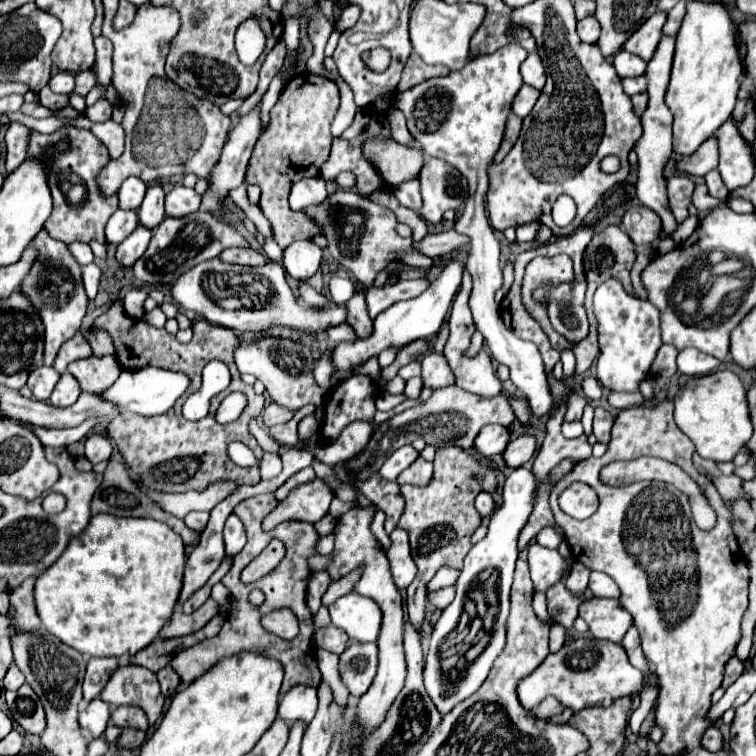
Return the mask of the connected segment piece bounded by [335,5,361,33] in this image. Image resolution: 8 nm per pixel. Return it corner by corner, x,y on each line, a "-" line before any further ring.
349,5
349,7
341,13
341,17
337,19
337,25
335,25
337,31
341,31
341,33
347,31
347,29
359,19
359,13
361,13
361,9
359,9
357,5

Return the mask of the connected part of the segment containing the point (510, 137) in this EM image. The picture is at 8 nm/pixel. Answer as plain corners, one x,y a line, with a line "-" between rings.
509,115
507,117
507,129
505,129
505,137
503,137
503,143
501,143
501,147
499,147
499,151
495,153
495,163
501,163
501,159
505,159
505,155
509,153
509,149
513,147
513,143
517,141
517,137
519,137
519,131
521,131
521,117
517,117
517,115

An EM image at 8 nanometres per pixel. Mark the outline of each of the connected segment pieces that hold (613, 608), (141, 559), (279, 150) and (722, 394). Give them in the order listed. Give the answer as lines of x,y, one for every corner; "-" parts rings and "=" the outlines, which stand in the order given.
591,597
579,605
581,619
587,621
589,631
595,639
607,639
621,643
629,625
633,623
629,611
625,611
617,599
=
93,515
63,555
35,581
35,607
45,629
87,657
135,655
169,621
181,591
185,545
161,521
=
299,73
289,79
281,93
281,99
271,111
271,123
261,141
255,145
253,157
249,159
245,181
261,187
259,207
271,223
275,243
283,249
297,239
321,235
321,229
311,219
307,219
301,211
293,213
289,209
287,197
291,185
297,183
301,177
317,177
319,167
329,157
329,147
333,139
329,127
339,107
339,89
337,85
327,87
327,83
331,85
333,81
313,73
=
715,371
693,377
673,399
677,427
695,443
697,453
711,461
731,461
753,433
745,387
733,371

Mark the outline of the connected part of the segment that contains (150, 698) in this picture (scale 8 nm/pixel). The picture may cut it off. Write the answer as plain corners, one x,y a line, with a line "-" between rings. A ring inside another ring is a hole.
119,667
117,675
109,679
101,699
109,705
137,705
149,717
149,727
155,725
163,713
165,695
159,689
155,673
145,667

